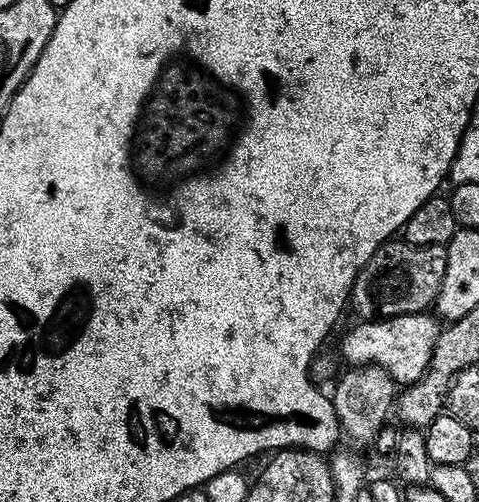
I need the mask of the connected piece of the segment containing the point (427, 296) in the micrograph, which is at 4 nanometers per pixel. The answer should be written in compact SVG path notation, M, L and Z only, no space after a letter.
M391 240L382 246L372 260L358 273L354 288L350 292L349 309L354 309L356 317L362 324L373 324L387 318L399 318L409 314L424 314L430 305L439 301L442 282L446 278L446 251L440 246L416 246L409 240Z

